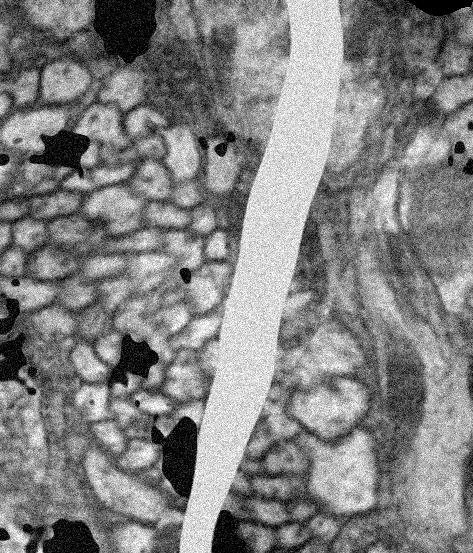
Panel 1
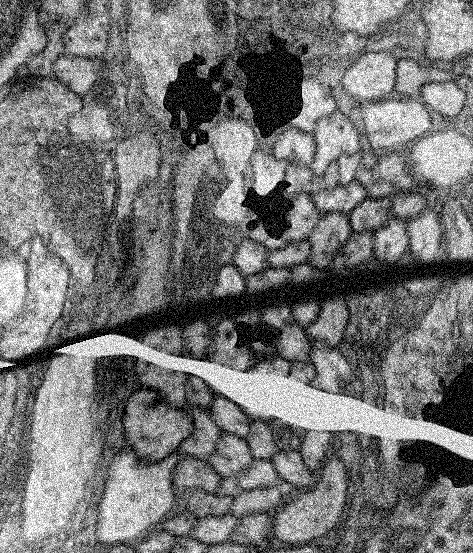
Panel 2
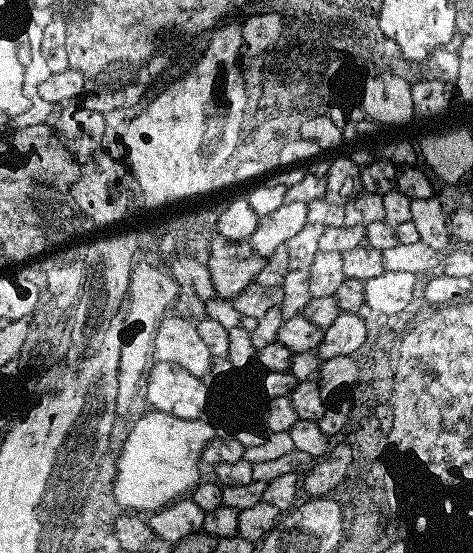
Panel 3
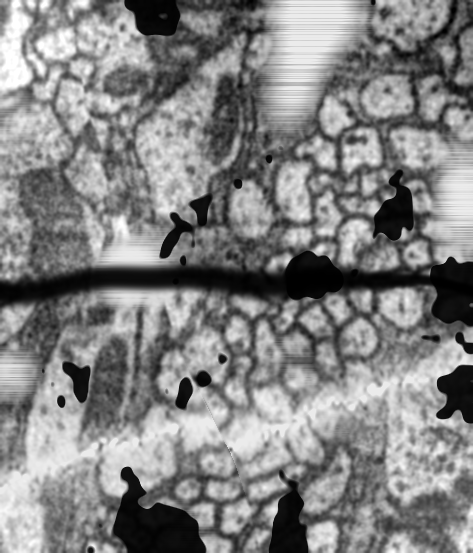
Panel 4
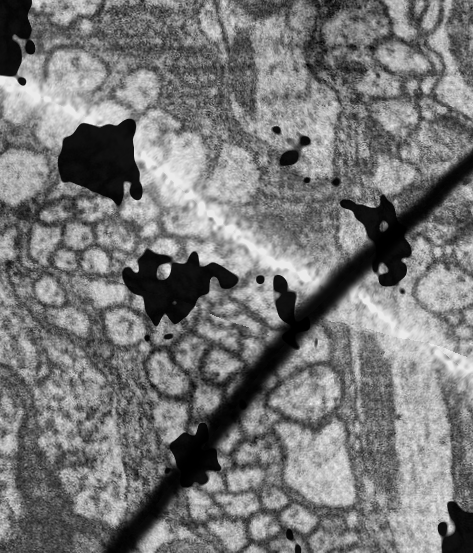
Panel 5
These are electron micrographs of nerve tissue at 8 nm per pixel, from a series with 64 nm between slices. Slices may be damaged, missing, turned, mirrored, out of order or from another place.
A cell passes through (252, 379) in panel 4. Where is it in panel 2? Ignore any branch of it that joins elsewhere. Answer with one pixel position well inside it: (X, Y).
(227, 352)

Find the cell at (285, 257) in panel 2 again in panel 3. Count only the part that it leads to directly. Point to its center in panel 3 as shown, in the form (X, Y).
(311, 189)

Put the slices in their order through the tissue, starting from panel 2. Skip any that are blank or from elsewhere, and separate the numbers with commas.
2, 1, 5, 4, 3

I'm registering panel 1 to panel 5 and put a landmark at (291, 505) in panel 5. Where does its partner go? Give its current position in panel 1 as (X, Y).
(314, 518)

